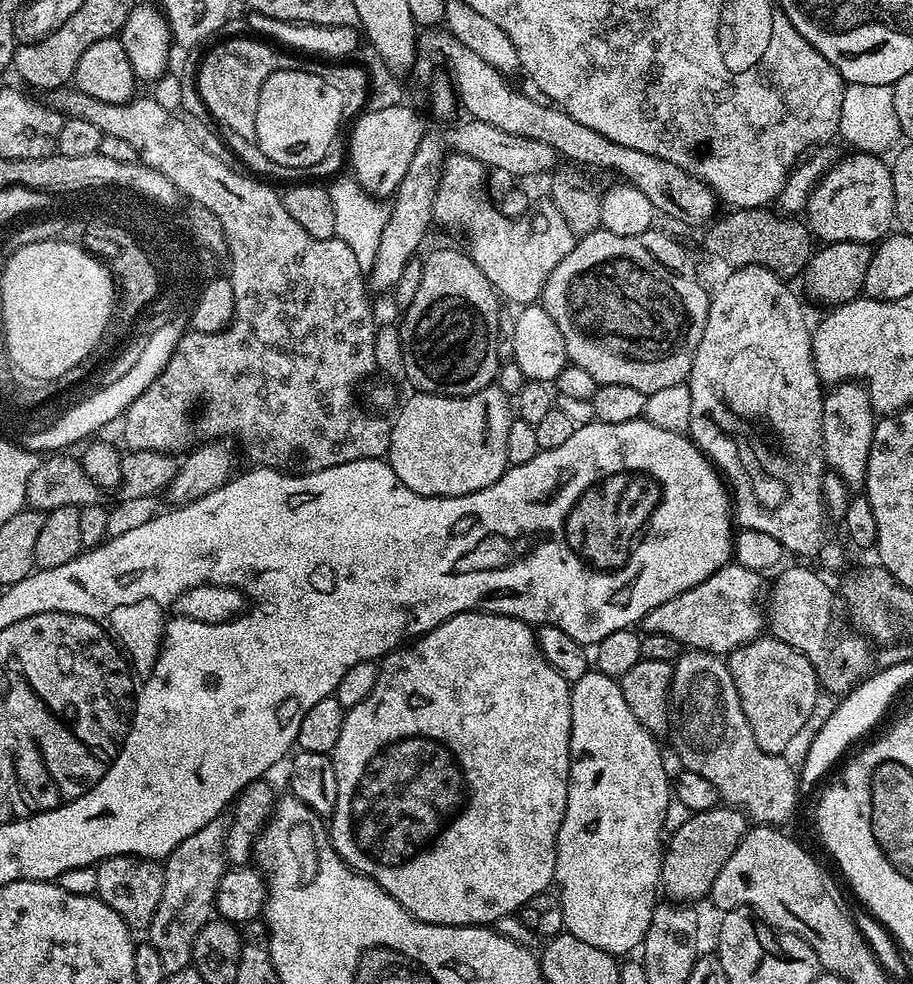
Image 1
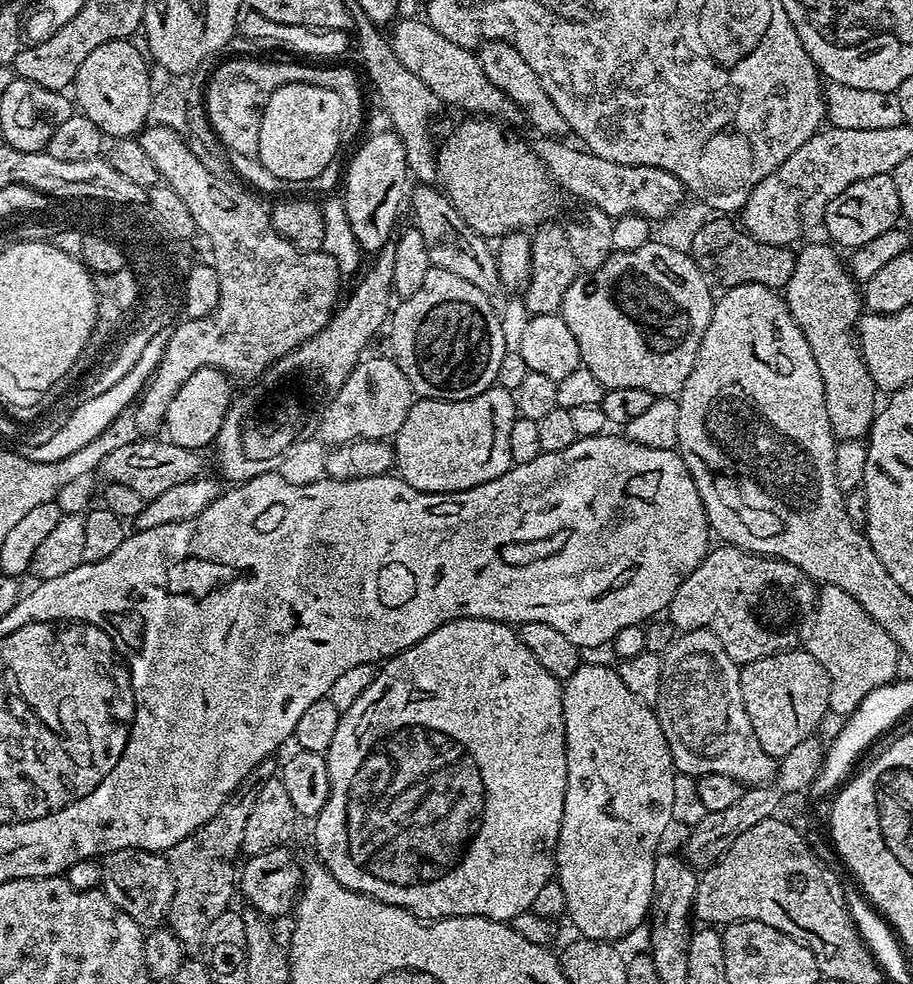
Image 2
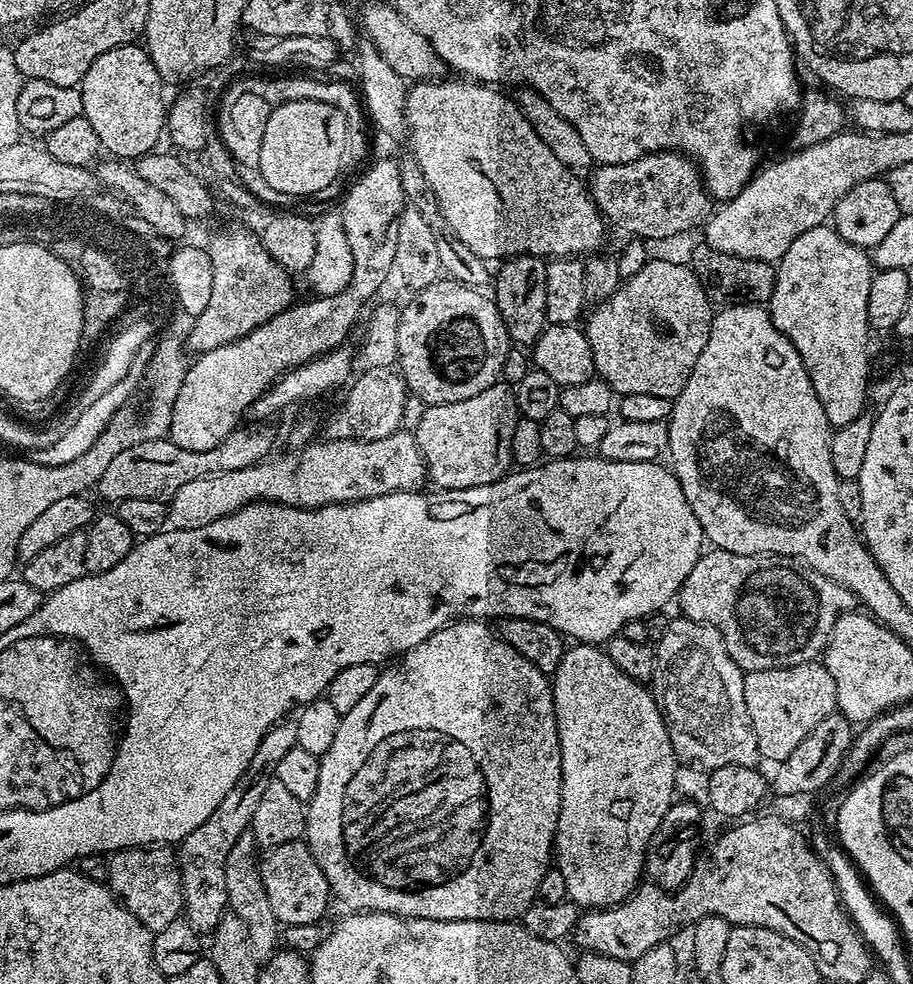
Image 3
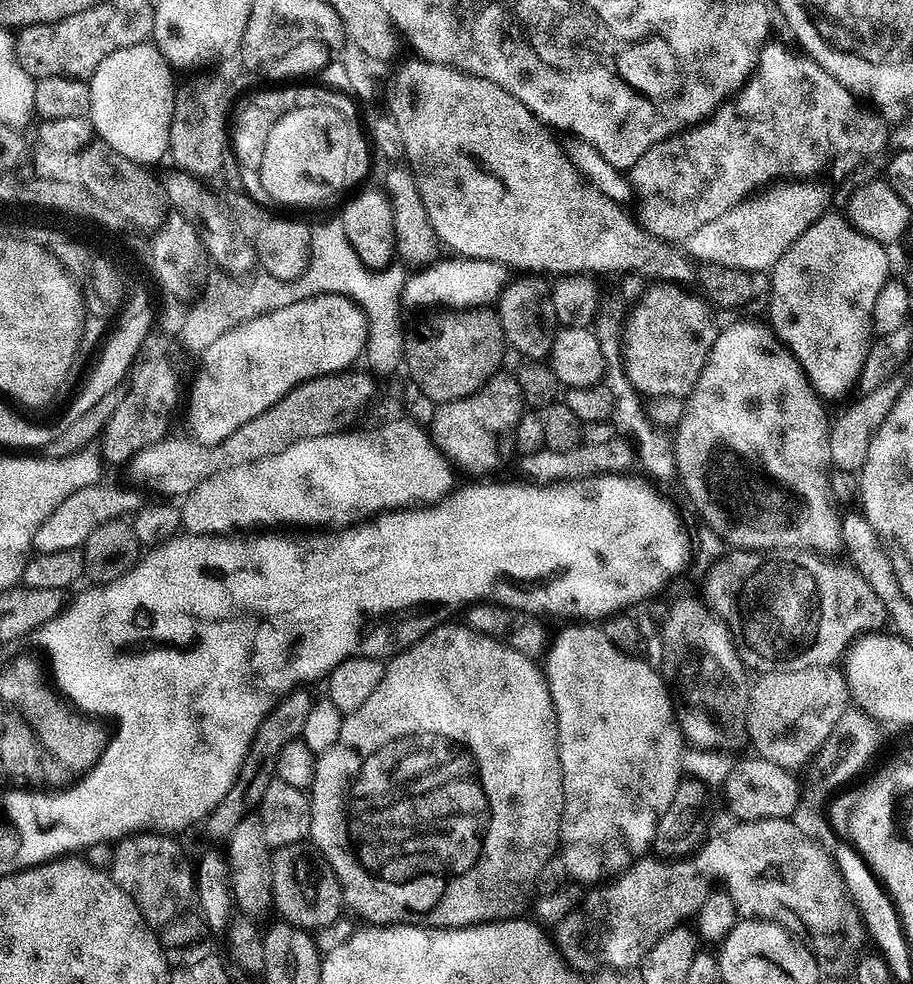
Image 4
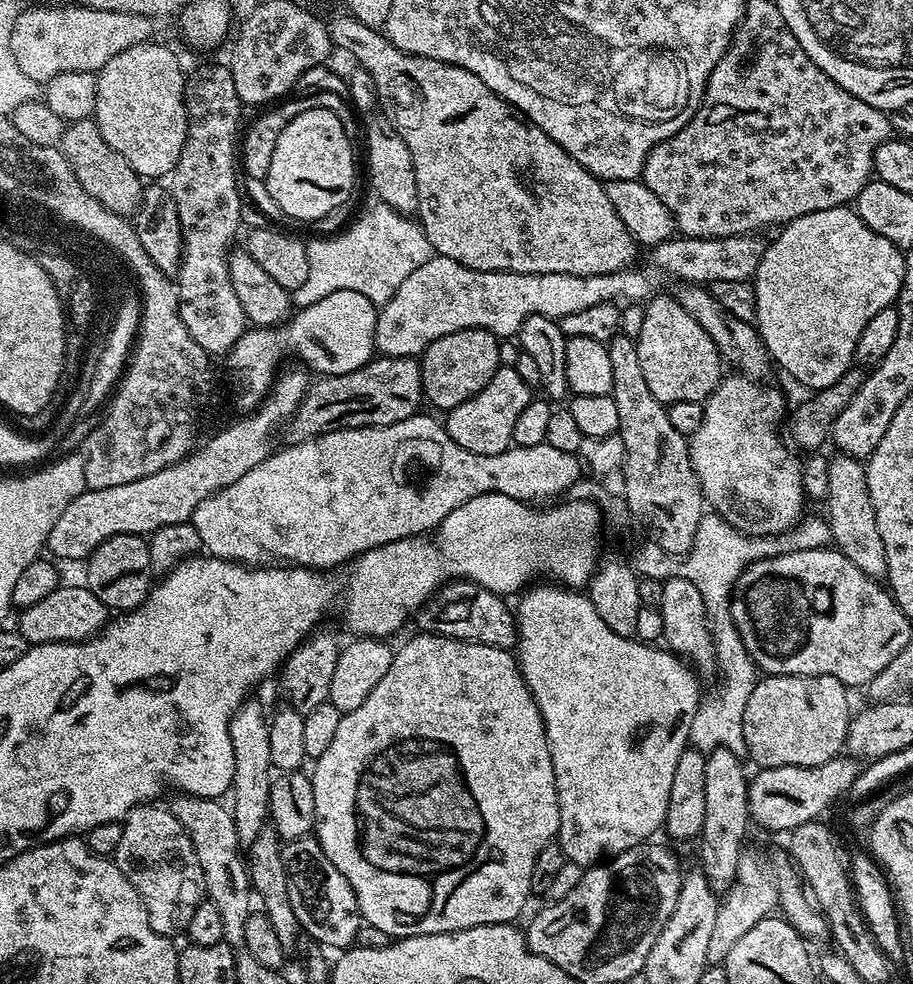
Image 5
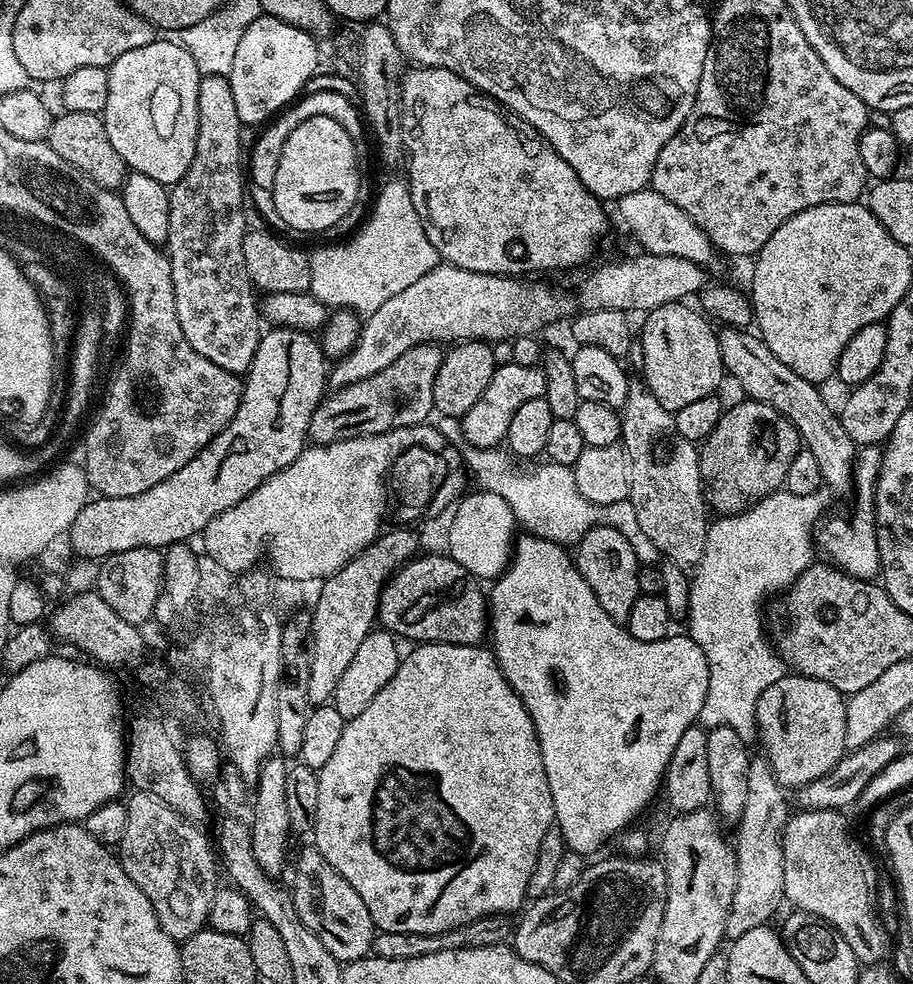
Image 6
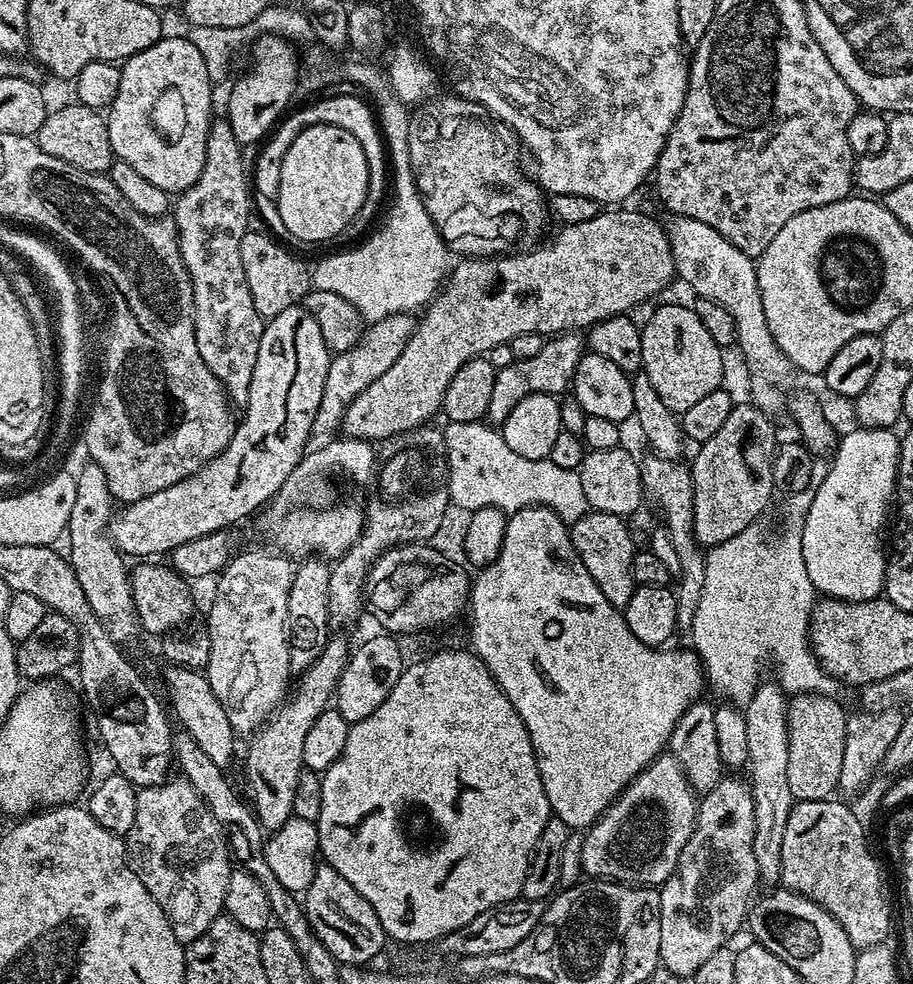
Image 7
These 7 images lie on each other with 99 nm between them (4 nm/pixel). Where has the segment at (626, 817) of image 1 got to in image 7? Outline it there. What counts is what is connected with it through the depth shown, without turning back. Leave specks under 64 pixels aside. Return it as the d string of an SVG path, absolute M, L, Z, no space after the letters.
M523 508L507 517L498 558L494 558L494 562L488 567L479 569L471 581L466 609L467 620L471 651L475 652L477 658L490 670L506 698L510 698L514 710L518 710L534 746L538 774L542 778L546 798L552 807L552 815L562 818L569 830L587 830L599 820L603 812L616 801L620 791L668 748L668 740L672 737L678 718L689 705L701 699L700 691L705 691L706 688L706 677L695 651L683 652L682 649L676 648L673 652L664 652L668 650L646 646L638 642L634 634L630 634L630 626L626 626L623 611L606 602L606 594L598 590L598 582L590 578L590 570L586 570L582 558L578 558L578 550L574 550L569 525L549 508Z

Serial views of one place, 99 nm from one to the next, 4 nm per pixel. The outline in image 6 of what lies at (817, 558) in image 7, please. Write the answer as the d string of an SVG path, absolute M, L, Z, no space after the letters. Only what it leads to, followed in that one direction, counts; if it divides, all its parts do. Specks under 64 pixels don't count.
M864 446L857 451L852 476L856 501L852 504L852 513L849 516L829 515L821 519L814 533L815 547L828 555L825 556L827 563L859 580L875 581L880 576L880 555L876 541L876 483L883 457L883 451L876 446Z

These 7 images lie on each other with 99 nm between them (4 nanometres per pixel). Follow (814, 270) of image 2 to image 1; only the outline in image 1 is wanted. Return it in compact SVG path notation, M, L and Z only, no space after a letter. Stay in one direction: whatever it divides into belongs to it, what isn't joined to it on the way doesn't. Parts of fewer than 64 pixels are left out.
M845 382L837 384L824 397L822 406L822 442L824 443L824 462L831 471L837 472L846 482L849 489L860 490L864 488L864 480L868 477L868 459L870 446L876 429L877 413L874 411L868 392L859 382Z

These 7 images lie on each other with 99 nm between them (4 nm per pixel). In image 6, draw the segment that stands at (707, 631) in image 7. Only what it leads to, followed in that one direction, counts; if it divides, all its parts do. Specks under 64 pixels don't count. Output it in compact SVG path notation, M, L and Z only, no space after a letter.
M824 486L807 495L777 490L771 492L769 496L763 496L761 500L755 501L734 516L720 516L709 523L706 554L702 554L702 562L691 577L689 606L686 613L687 635L691 636L694 642L698 642L698 646L702 646L702 654L706 654L706 662L710 666L706 702L702 702L699 718L699 723L705 729L730 726L730 730L735 730L744 740L752 742L757 739L758 698L762 690L766 690L766 686L774 686L774 682L778 682L786 675L784 659L776 651L773 641L764 637L760 603L763 602L764 596L772 596L775 592L780 594L791 588L792 583L806 571L809 564L813 563L814 533L822 517L829 511L827 508L831 500L834 500L834 496Z

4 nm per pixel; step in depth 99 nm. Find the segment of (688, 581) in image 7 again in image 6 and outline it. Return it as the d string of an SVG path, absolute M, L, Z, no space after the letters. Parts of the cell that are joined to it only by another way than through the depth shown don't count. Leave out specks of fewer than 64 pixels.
M629 379L626 402L624 407L619 409L619 413L622 422L622 443L630 454L630 499L634 506L634 514L638 514L638 523L646 533L646 538L654 542L664 560L674 562L686 573L695 573L696 567L702 562L702 554L706 554L706 534L710 523L710 509L704 495L704 479L700 473L700 449L693 441L678 434L675 415L667 412L662 402L654 398L643 379Z

